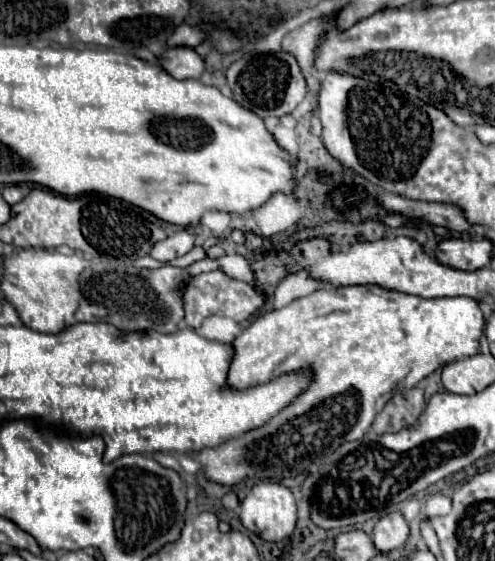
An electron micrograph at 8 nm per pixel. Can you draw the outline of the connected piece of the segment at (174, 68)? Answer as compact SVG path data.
M189 47L167 49L161 57L161 67L177 79L199 79L205 73L205 61Z

